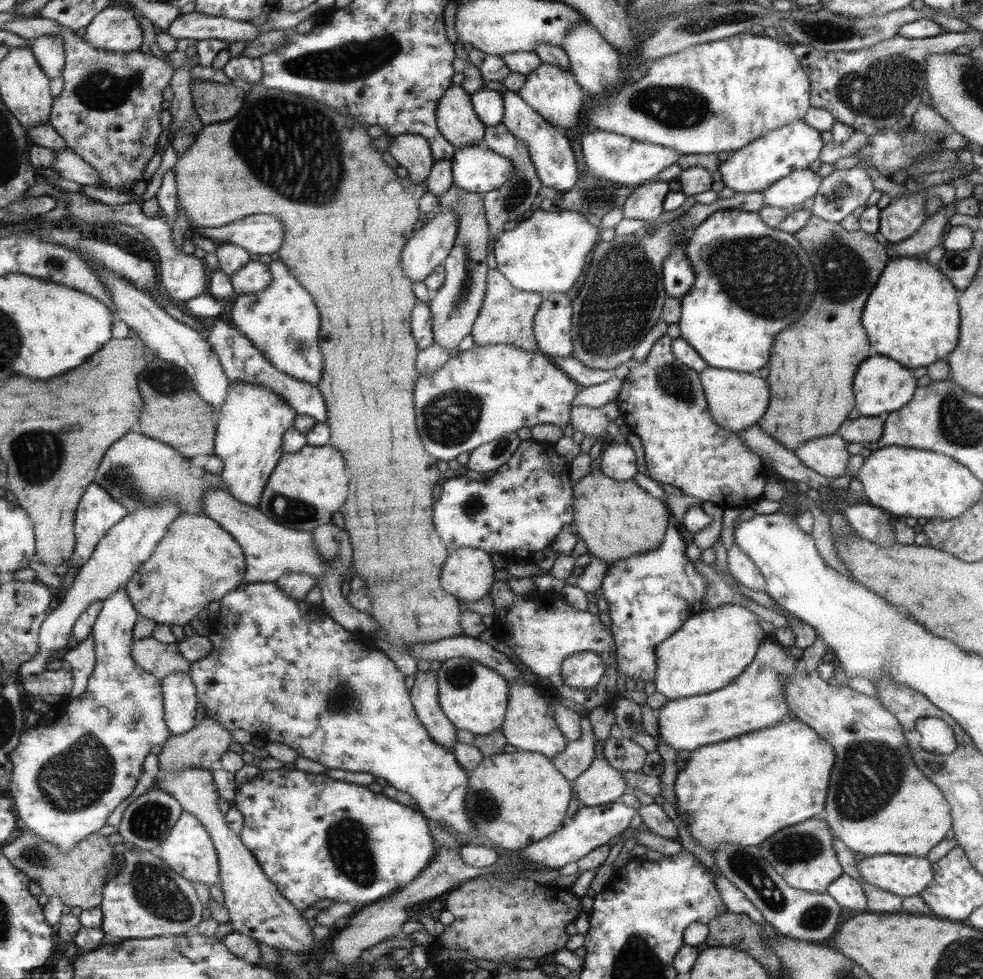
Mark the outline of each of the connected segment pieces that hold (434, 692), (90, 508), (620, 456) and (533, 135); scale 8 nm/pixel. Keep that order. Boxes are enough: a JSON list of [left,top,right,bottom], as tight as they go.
[[411,671,457,749],[54,482,128,576],[600,442,636,482],[500,86,579,192]]

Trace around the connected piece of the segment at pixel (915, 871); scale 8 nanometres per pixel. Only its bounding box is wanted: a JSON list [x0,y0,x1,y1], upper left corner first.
[858,854,934,896]

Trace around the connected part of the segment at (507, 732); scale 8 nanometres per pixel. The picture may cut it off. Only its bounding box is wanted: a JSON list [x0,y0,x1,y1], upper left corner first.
[500,682,567,759]

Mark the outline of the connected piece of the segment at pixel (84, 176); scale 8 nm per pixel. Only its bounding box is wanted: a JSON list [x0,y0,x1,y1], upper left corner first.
[52,148,100,191]

